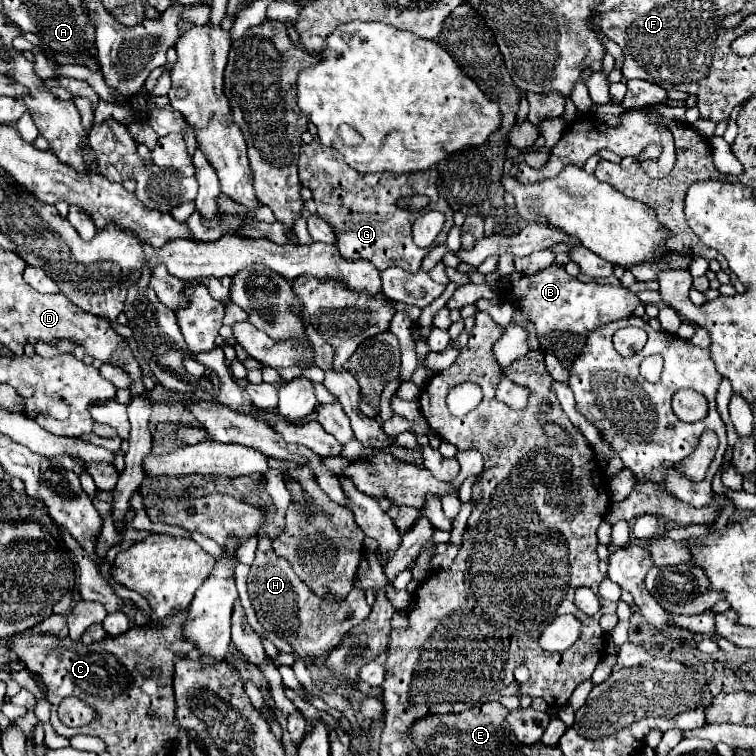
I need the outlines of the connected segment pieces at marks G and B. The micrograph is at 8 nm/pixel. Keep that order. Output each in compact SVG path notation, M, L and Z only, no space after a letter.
M318 137L312 143L302 145L300 159L300 183L312 191L312 199L316 203L318 215L332 227L336 235L336 247L346 261L366 259L374 263L374 267L388 269L388 267L402 267L408 273L416 273L422 265L422 259L428 255L428 249L420 249L412 241L412 225L420 217L420 213L406 213L396 205L396 201L404 195L428 195L430 205L428 209L438 209L446 215L444 229L440 233L440 243L446 241L448 231L454 227L452 211L438 199L438 189L434 183L438 181L436 169L416 171L410 175L390 175L390 173L374 173L362 175L354 171L350 165L344 163L342 155L334 149L322 145Z
M550 265L544 271L538 271L536 275L524 275L520 281L512 281L508 291L510 291L510 301L516 309L514 311L514 321L518 325L526 323L526 321L532 321L536 325L536 333L542 341L542 349L544 351L554 351L558 355L558 359L570 359L570 361L574 361L574 355L578 355L578 351L582 351L582 343L586 343L586 331L590 331L594 327L602 327L602 325L612 323L616 319L630 317L634 313L636 305L642 303L638 299L638 295L632 293L626 287L596 285L592 281L582 283L576 277L570 277L564 267L556 267L556 265Z

